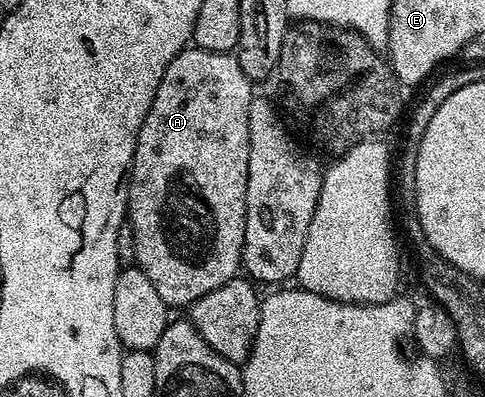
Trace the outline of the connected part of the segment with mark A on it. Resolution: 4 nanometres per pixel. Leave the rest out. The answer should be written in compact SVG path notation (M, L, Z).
M185 48L180 51L166 68L162 76L162 84L158 84L158 92L154 96L154 104L150 104L150 112L142 120L142 128L138 132L138 140L134 148L132 173L128 187L127 225L132 225L132 242L136 245L135 265L139 266L146 276L150 276L150 284L154 284L158 296L169 308L176 306L191 307L192 303L206 296L206 292L214 292L214 288L222 288L231 278L237 277L242 266L244 253L244 217L246 216L246 180L250 168L250 130L248 113L254 97L253 83L248 81L246 72L238 64L235 53L210 52L199 48Z

